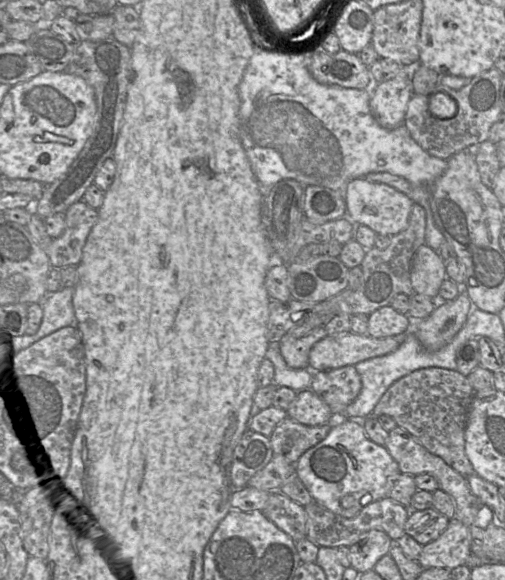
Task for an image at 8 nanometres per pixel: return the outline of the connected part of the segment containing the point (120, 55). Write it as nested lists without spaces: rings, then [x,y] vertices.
[[[114,37],[81,41],[64,72],[82,77],[93,88],[97,106],[96,122],[92,135],[72,165],[58,179],[44,185],[41,197],[30,207],[30,217],[34,212],[43,221],[56,213],[65,214],[72,204],[81,201],[104,162],[112,158],[124,116],[128,87],[132,81],[131,49]]]

